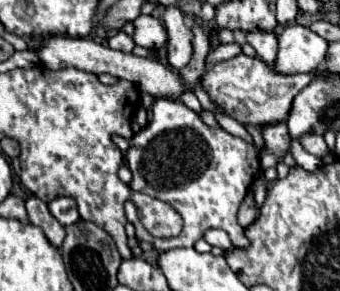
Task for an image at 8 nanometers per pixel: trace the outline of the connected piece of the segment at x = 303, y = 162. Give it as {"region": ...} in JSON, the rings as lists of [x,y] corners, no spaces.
{"region":[[[297,141],[291,143],[291,153],[293,153],[297,165],[303,167],[305,171],[311,171],[311,173],[313,173],[313,171],[321,171],[321,169],[323,169],[323,161],[321,161],[319,157],[315,157],[315,155],[311,155],[311,153],[307,153],[307,151],[303,151]]]}

